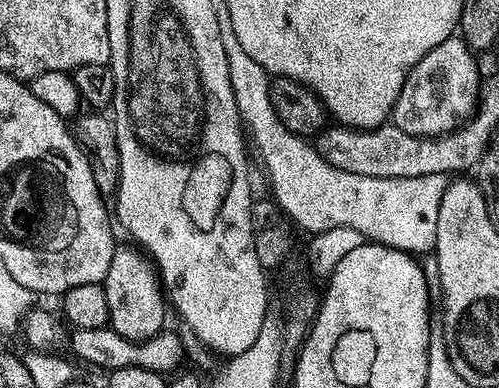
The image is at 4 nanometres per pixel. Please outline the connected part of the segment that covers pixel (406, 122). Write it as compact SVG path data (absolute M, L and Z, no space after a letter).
M462 37L446 39L429 49L411 70L405 85L401 85L401 93L391 111L394 126L417 137L448 135L460 127L475 112L475 104L479 101L481 74L475 59L478 59L476 52Z

